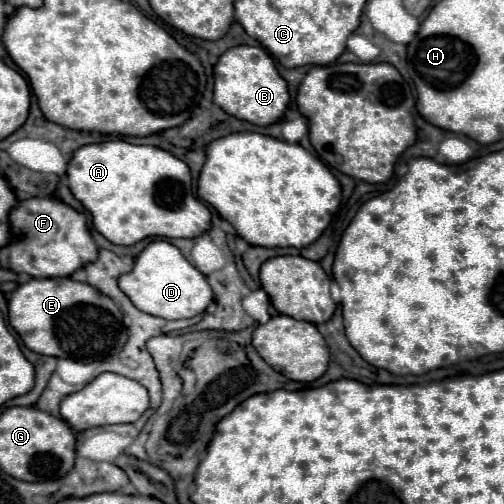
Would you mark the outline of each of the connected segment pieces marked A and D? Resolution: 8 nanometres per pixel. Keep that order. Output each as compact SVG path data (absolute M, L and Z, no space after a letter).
M108 140L100 144L88 144L74 152L68 164L68 186L72 194L92 214L94 228L104 234L110 242L130 246L148 236L160 238L196 238L210 228L210 210L194 198L190 168L172 156L170 152L156 146L130 144L126 140Z
M166 240L150 242L136 256L132 272L118 278L118 286L120 290L124 290L124 294L128 294L138 310L166 320L192 318L196 314L202 314L212 302L212 288L206 282L206 276L198 268L194 268L174 244Z

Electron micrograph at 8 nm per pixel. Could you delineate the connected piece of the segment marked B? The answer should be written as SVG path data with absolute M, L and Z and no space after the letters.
M234 46L218 58L214 66L214 102L224 112L256 126L268 126L282 118L288 100L286 80L278 74L272 56L262 46Z

